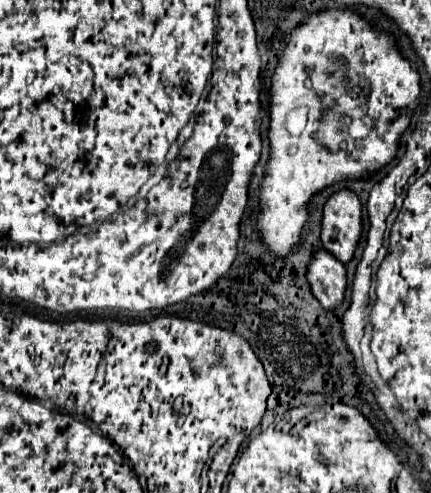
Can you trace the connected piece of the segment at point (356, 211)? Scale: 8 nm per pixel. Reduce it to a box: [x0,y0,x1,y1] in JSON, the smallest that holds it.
[321,188,361,264]

